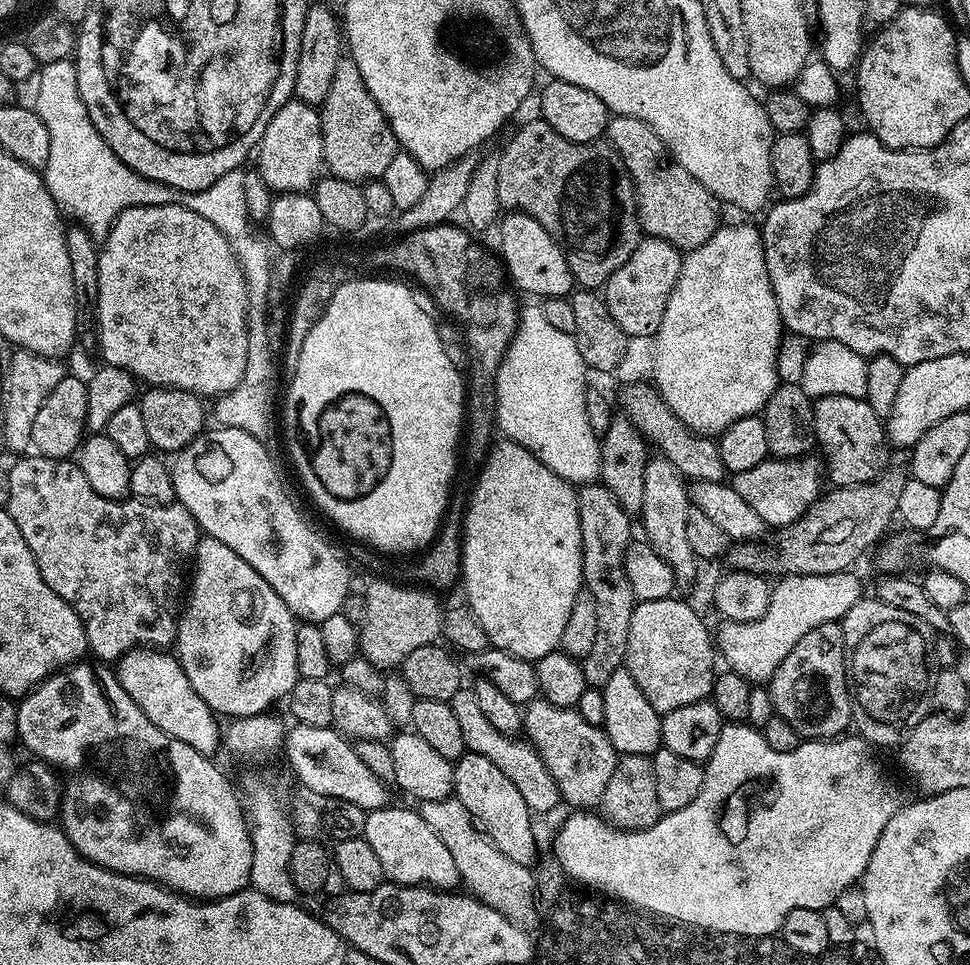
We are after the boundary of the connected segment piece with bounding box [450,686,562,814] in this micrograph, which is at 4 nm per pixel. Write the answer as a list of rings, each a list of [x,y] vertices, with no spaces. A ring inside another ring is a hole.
[[[464,686],[458,694],[454,694],[451,700],[451,706],[454,715],[458,717],[458,727],[462,730],[462,742],[467,751],[474,754],[482,754],[482,758],[490,758],[514,786],[518,786],[519,792],[522,793],[522,799],[526,801],[526,806],[534,814],[540,812],[552,812],[556,807],[561,807],[560,791],[558,782],[550,778],[550,770],[546,768],[546,762],[536,753],[533,744],[528,743],[527,739],[520,736],[507,736],[502,734],[495,726],[490,726],[486,714],[478,707],[478,698],[474,698],[471,687]]]

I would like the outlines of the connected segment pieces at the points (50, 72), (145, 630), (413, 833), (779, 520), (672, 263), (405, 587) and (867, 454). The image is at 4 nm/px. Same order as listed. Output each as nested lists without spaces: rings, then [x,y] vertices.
[[[71,59],[43,65],[35,77],[35,84],[34,107],[42,122],[46,122],[46,130],[50,130],[50,162],[46,162],[42,175],[44,184],[61,213],[68,215],[69,212],[76,219],[73,221],[85,228],[93,238],[103,238],[112,229],[118,214],[122,214],[127,208],[162,206],[179,201],[190,210],[202,214],[206,222],[214,222],[222,238],[230,242],[248,287],[248,349],[242,382],[238,382],[234,390],[215,401],[215,423],[225,428],[246,430],[246,434],[267,441],[268,427],[272,424],[272,348],[268,345],[267,312],[270,303],[267,294],[274,260],[271,255],[268,257],[268,252],[264,249],[265,241],[260,241],[252,233],[254,224],[246,206],[244,172],[237,170],[226,174],[218,178],[214,186],[201,192],[180,193],[162,182],[142,178],[142,174],[123,164],[110,150],[110,146],[106,146],[102,134],[94,130],[94,122],[90,122],[90,114],[78,94],[76,65]]]
[[[24,454],[17,460],[20,461],[8,468],[6,511],[10,514],[10,518],[14,518],[14,526],[18,526],[22,538],[26,538],[26,546],[30,546],[30,554],[34,554],[34,562],[46,582],[46,586],[50,586],[50,590],[54,590],[54,594],[58,594],[58,598],[65,600],[78,614],[78,618],[86,630],[91,655],[96,655],[93,657],[100,662],[116,662],[127,652],[141,646],[159,650],[171,649],[176,642],[176,622],[178,613],[182,608],[182,597],[186,592],[186,573],[189,571],[190,561],[196,555],[196,547],[202,535],[200,527],[196,524],[194,514],[190,514],[190,510],[186,510],[186,506],[182,506],[178,502],[158,506],[157,504],[147,504],[146,501],[135,498],[123,500],[102,498],[102,494],[96,493],[90,487],[90,482],[86,482],[86,474],[82,474],[79,463],[68,458],[55,460],[39,454]]]
[[[376,808],[368,813],[363,840],[370,842],[385,877],[393,884],[422,884],[437,890],[452,890],[460,884],[458,866],[438,834],[426,826],[419,811],[408,808]]]
[[[815,455],[801,456],[798,460],[777,460],[769,458],[763,460],[754,470],[742,470],[731,477],[730,483],[738,495],[762,518],[762,522],[769,529],[779,530],[787,524],[792,524],[813,504],[820,499],[820,476],[822,480],[822,464]]]
[[[645,235],[634,254],[630,254],[630,258],[626,258],[626,262],[622,262],[622,266],[618,266],[618,270],[614,270],[604,284],[602,295],[610,310],[610,318],[622,326],[629,338],[655,337],[670,298],[670,290],[674,290],[674,282],[678,282],[681,270],[681,249],[657,236]]]
[[[374,578],[368,580],[366,592],[363,596],[364,623],[359,625],[359,655],[365,656],[375,668],[381,670],[399,669],[403,665],[404,659],[414,650],[418,650],[418,646],[437,643],[444,631],[444,613],[446,608],[445,605],[440,605],[441,597],[435,591],[423,586],[409,586],[407,583],[393,580],[374,580]]]
[[[822,396],[812,405],[812,431],[818,448],[824,451],[822,464],[826,476],[835,487],[871,484],[881,472],[889,467],[890,445],[882,417],[870,410],[863,398],[845,396]]]

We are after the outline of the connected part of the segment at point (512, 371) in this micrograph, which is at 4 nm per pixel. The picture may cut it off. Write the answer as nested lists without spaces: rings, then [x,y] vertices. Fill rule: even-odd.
[[[533,306],[533,308],[521,307],[520,321],[516,327],[516,333],[502,358],[502,366],[498,366],[498,378],[496,379],[496,428],[499,431],[504,431],[503,435],[507,439],[513,440],[518,446],[522,446],[530,454],[534,454],[534,458],[538,458],[538,462],[542,462],[547,468],[554,470],[554,474],[558,474],[558,478],[567,480],[573,486],[588,485],[600,479],[600,441],[597,432],[590,430],[590,418],[586,418],[586,402],[588,401],[588,389],[590,387],[588,376],[590,377],[590,372],[589,369],[584,367],[582,354],[578,354],[575,336],[566,334],[563,330],[557,330],[544,317],[539,306]]]

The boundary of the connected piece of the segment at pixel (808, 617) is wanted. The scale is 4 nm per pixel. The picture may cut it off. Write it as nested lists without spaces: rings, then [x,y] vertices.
[[[855,571],[835,572],[829,576],[790,576],[785,575],[784,580],[780,580],[774,584],[772,588],[772,597],[768,603],[766,614],[762,614],[762,618],[758,618],[754,622],[736,622],[734,620],[724,620],[720,629],[714,632],[714,648],[720,656],[725,660],[727,667],[737,675],[743,676],[745,680],[753,685],[760,686],[772,679],[774,673],[778,670],[778,666],[782,666],[782,658],[786,658],[786,654],[790,654],[790,650],[794,650],[794,646],[798,646],[798,642],[802,638],[806,638],[806,634],[810,634],[810,630],[814,630],[823,624],[831,624],[833,622],[843,621],[844,616],[850,610],[850,606],[854,606],[862,599],[860,592],[860,580],[855,576]]]

